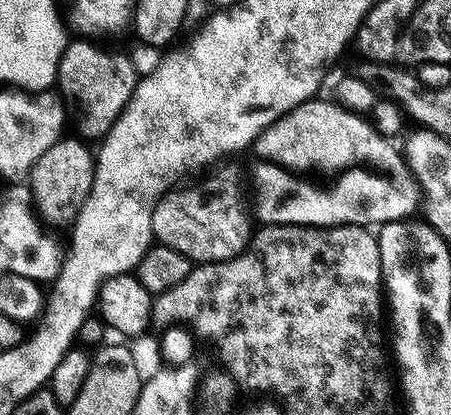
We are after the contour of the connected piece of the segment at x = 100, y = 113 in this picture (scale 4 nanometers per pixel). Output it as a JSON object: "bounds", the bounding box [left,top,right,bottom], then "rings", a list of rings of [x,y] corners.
{"bounds":[57,38,137,142],"rings":[[[75,38],[68,43],[60,62],[63,65],[63,80],[57,84],[59,92],[67,88],[61,96],[70,115],[71,112],[75,115],[75,124],[80,132],[78,135],[91,142],[99,140],[95,132],[102,132],[106,136],[115,125],[137,83],[135,68],[129,57],[110,56],[95,44],[98,43],[87,38]]]}

